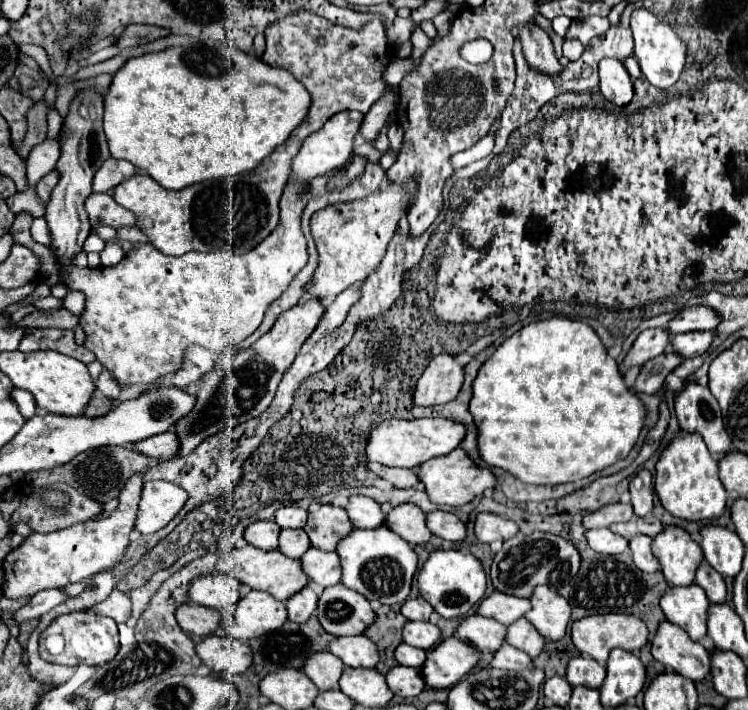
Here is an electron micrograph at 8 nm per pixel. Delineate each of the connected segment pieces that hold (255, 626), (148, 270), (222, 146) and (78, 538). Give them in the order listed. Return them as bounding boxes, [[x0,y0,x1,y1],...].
[[220,590,286,640],[64,180,308,384],[104,44,310,190],[2,474,142,598]]

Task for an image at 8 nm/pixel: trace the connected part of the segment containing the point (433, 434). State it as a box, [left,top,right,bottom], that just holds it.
[366,418,466,468]

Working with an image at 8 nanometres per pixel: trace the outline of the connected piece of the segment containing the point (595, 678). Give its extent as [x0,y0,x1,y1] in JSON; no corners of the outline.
[566,656,606,688]

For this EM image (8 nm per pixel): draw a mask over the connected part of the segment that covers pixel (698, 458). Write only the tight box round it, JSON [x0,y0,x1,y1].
[654,430,726,522]

